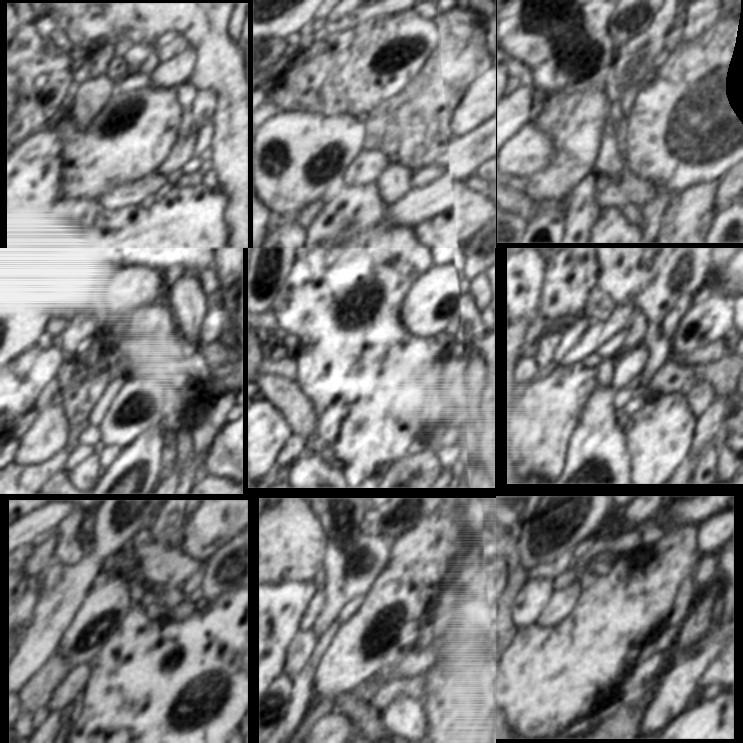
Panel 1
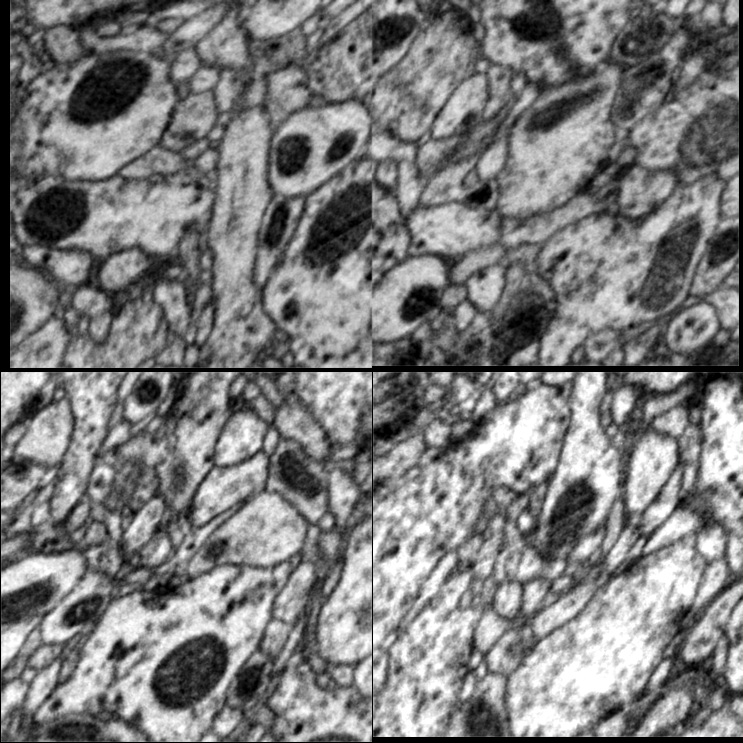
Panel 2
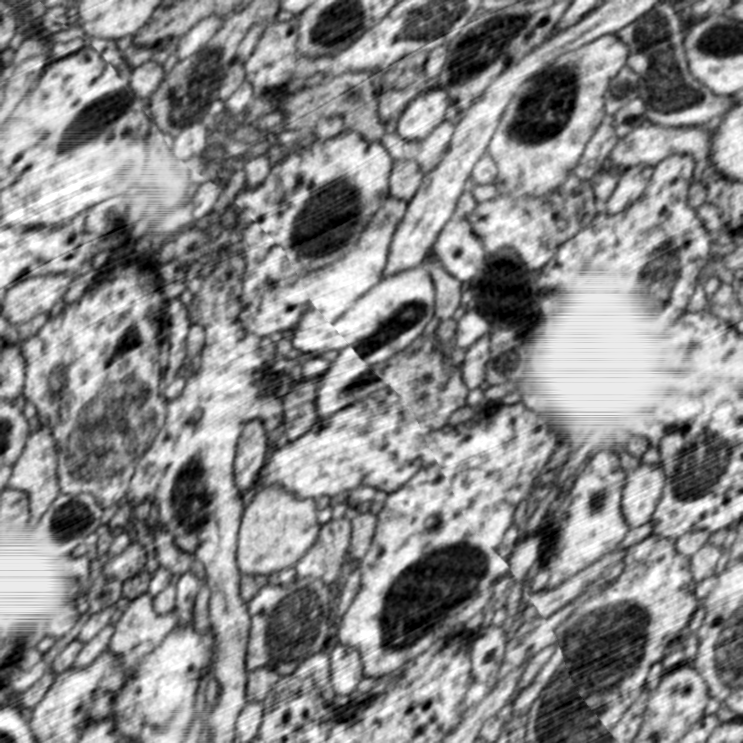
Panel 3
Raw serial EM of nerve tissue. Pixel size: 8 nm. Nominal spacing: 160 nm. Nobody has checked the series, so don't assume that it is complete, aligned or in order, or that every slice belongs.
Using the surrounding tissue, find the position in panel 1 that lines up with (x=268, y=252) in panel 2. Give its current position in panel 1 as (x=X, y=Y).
(x=262, y=258)

